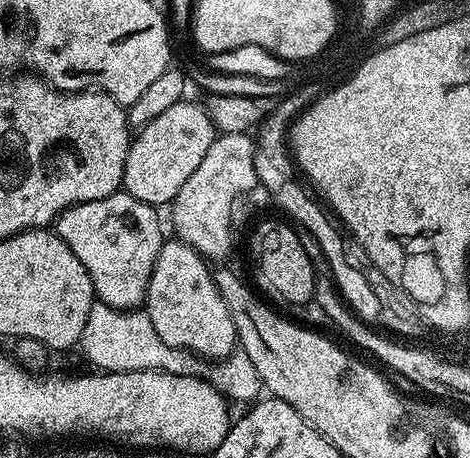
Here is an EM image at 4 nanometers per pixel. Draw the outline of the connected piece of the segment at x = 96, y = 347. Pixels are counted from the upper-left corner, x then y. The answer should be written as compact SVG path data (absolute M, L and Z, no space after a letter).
M96 300L89 311L89 319L85 319L85 331L81 331L81 339L77 346L78 352L83 352L83 357L88 361L88 366L104 373L128 373L129 371L149 371L159 369L169 375L182 377L200 377L202 381L214 387L227 398L228 402L247 401L254 403L260 400L264 387L261 377L253 367L252 360L240 347L222 360L211 360L198 357L188 349L174 349L169 347L157 335L149 315L142 308L114 309Z

